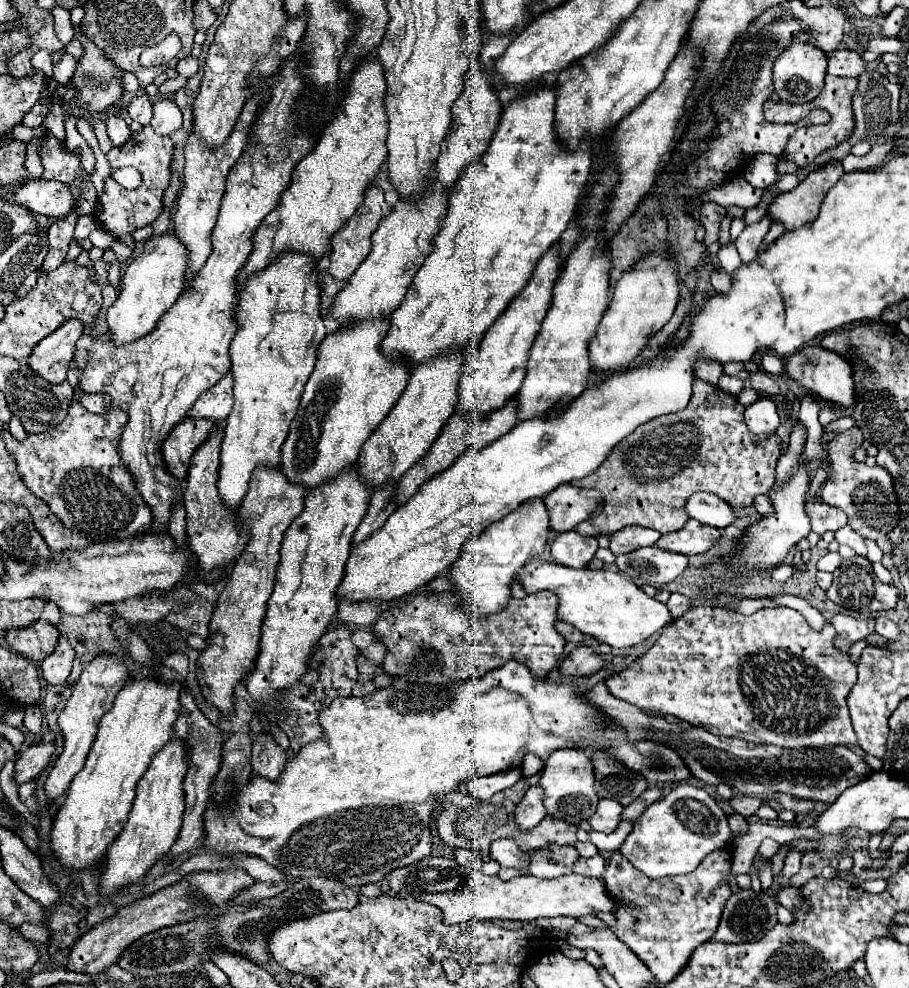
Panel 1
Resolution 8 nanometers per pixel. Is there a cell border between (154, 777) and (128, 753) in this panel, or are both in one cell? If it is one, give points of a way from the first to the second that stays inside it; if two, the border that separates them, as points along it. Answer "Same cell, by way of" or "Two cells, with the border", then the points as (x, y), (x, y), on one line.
Two cells, with the border (111, 844), (119, 837), (127, 823), (129, 812), (131, 812), (133, 802), (135, 801), (136, 787), (141, 776), (149, 769), (153, 756), (174, 737)

